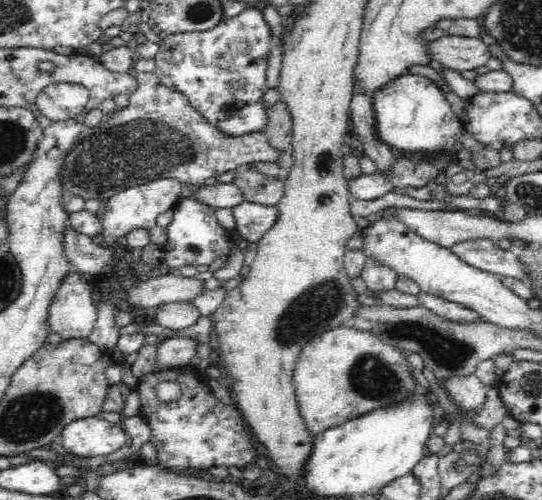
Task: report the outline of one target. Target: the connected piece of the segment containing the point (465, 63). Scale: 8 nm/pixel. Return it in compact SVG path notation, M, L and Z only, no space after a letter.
M444 35L432 41L427 52L432 56L432 60L461 73L486 65L492 57L488 46L483 37Z

